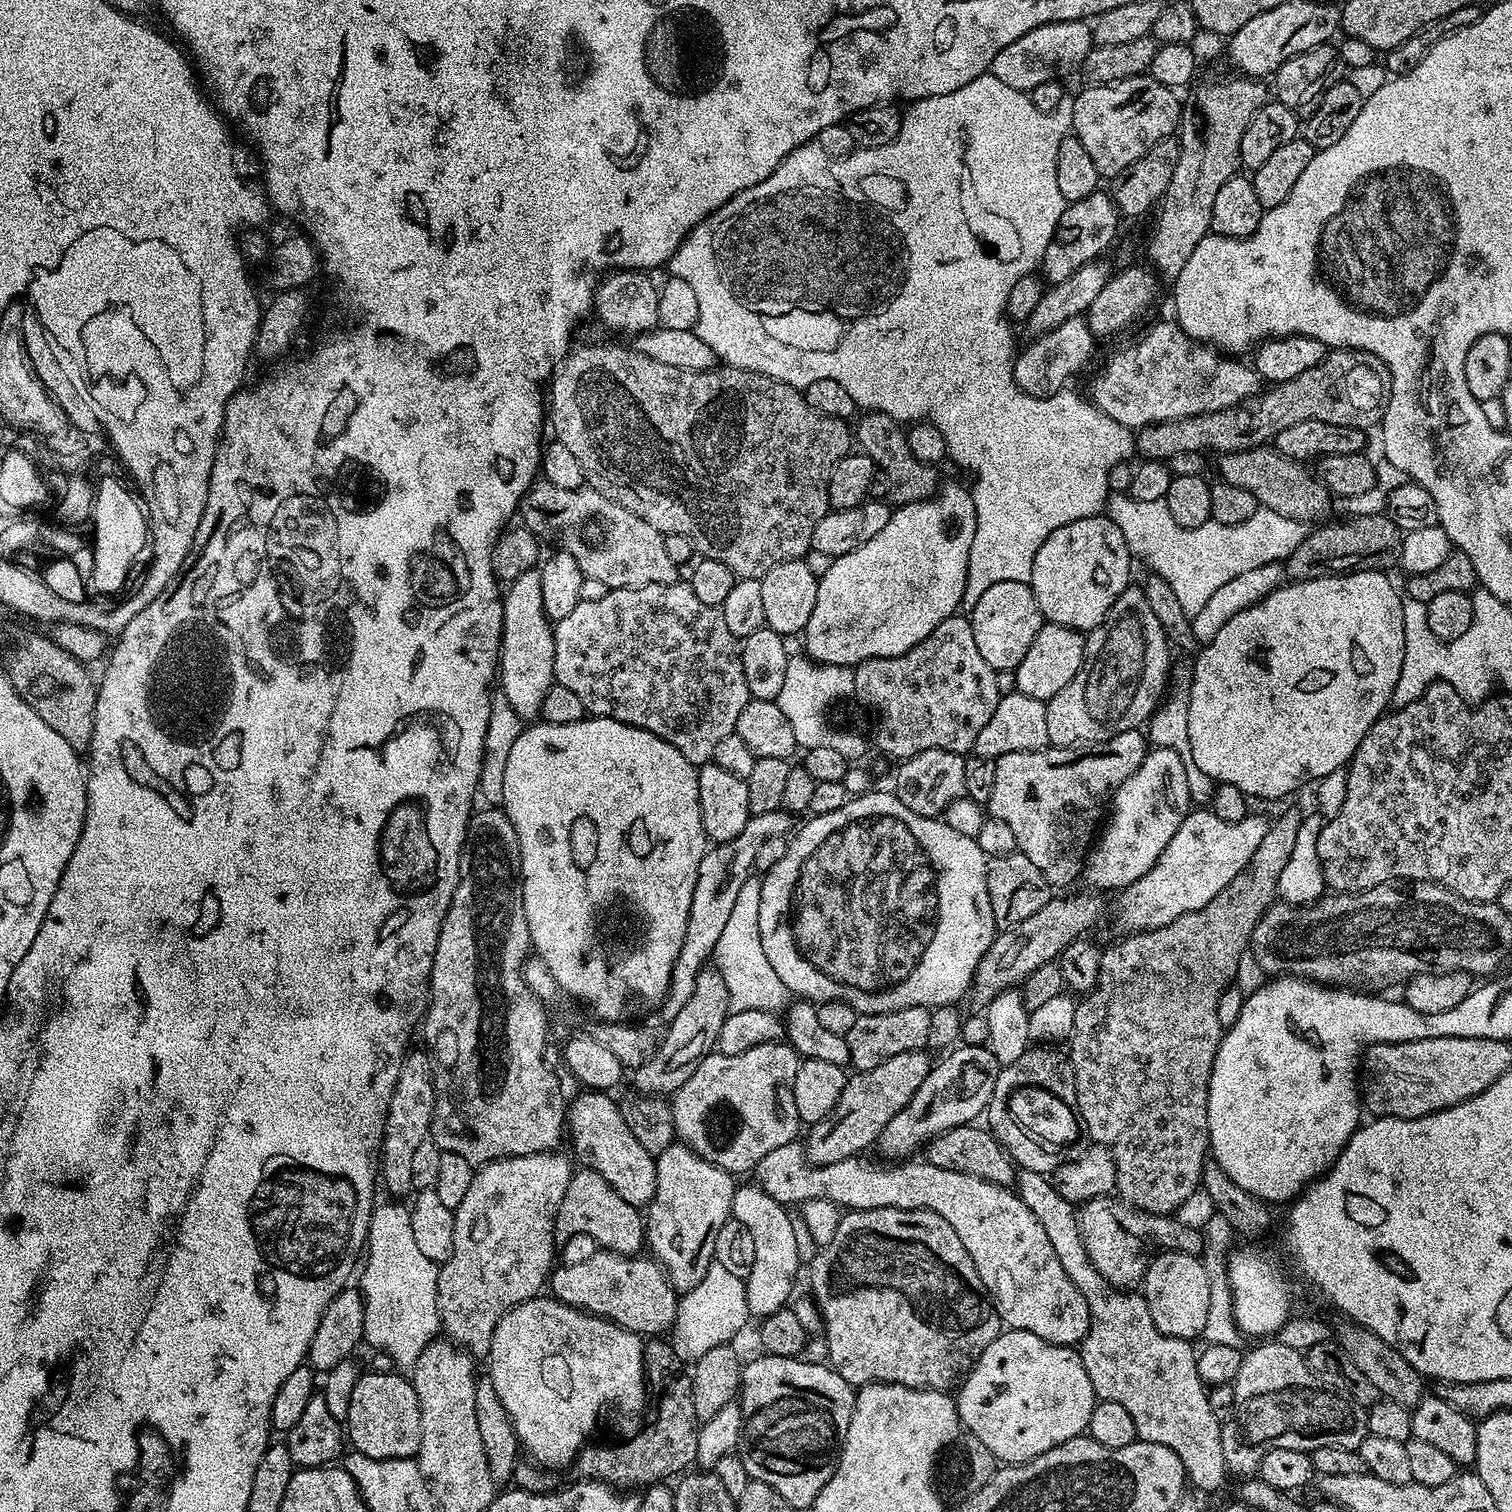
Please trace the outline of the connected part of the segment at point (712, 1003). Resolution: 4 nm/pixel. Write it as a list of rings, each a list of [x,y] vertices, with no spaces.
[[[705,966],[697,976],[694,992],[686,1001],[686,1006],[678,1010],[678,1018],[666,1026],[665,1034],[656,1045],[656,1053],[641,1068],[631,1073],[632,1084],[637,1093],[645,1096],[671,1097],[698,1070],[704,1056],[715,1049],[718,1030],[722,1030],[722,1022],[727,1018],[728,995],[715,966]]]

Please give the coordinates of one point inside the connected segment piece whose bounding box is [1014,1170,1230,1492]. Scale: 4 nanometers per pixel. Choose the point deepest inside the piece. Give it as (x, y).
(1155, 1378)

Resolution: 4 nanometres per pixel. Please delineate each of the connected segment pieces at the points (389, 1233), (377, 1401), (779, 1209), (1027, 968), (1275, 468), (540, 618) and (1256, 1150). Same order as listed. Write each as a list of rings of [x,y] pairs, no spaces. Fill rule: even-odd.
[[[404,1202],[377,1203],[372,1209],[372,1217],[368,1223],[366,1256],[364,1273],[360,1276],[358,1287],[364,1298],[364,1340],[372,1348],[385,1352],[400,1370],[411,1370],[422,1358],[422,1350],[437,1339],[441,1331],[440,1315],[438,1314],[438,1274],[437,1261],[426,1258],[418,1241],[414,1238],[414,1226],[410,1226],[412,1209]]]
[[[395,1371],[368,1372],[360,1374],[350,1397],[349,1414],[346,1419],[346,1440],[355,1451],[375,1460],[407,1460],[420,1451],[422,1418],[418,1410],[418,1394],[414,1394],[411,1379],[404,1380]]]
[[[750,1182],[739,1185],[732,1199],[731,1217],[742,1222],[753,1235],[754,1263],[745,1280],[745,1288],[748,1313],[754,1318],[764,1319],[776,1313],[793,1297],[796,1274],[802,1261],[795,1241],[794,1218],[787,1212],[785,1205],[775,1202],[760,1185]]]
[[[1084,890],[1081,896],[1057,895],[1050,902],[1046,902],[1042,910],[1037,910],[1035,914],[1030,914],[1030,918],[1018,922],[1018,926],[997,931],[990,950],[986,950],[982,962],[976,967],[970,1000],[972,996],[973,1002],[979,1006],[989,1004],[1004,989],[1015,989],[1023,985],[1025,978],[1034,974],[1038,966],[1053,963],[1070,941],[1091,933],[1088,931],[1099,922],[1100,911],[1104,908],[1103,902],[1096,896],[1099,895],[1088,890]]]
[[[1261,446],[1241,452],[1225,452],[1219,460],[1219,479],[1223,483],[1242,486],[1242,490],[1250,490],[1259,507],[1269,508],[1288,519],[1303,522],[1323,521],[1327,517],[1324,515],[1327,514],[1328,507],[1334,502],[1328,487],[1320,481],[1315,471],[1307,472],[1304,469],[1307,467],[1301,466],[1297,461],[1287,460],[1275,447]]]
[[[539,567],[526,570],[511,581],[503,593],[504,617],[500,635],[498,688],[502,697],[524,722],[537,719],[542,710],[542,698],[551,690],[554,670],[554,624],[542,606],[542,578]]]
[[[1281,976],[1265,982],[1256,993],[1245,999],[1242,1014],[1238,1014],[1238,1022],[1221,1035],[1218,1054],[1214,1058],[1214,1070],[1210,1078],[1210,1094],[1208,1095],[1208,1121],[1210,1122],[1210,1156],[1215,1164],[1222,1166],[1242,1190],[1254,1194],[1269,1205],[1287,1205],[1296,1199],[1305,1188],[1320,1179],[1331,1169],[1338,1157],[1344,1153],[1344,1148],[1356,1129],[1361,1127],[1362,1084],[1358,1073],[1362,1068],[1362,1057],[1366,1049],[1374,1044],[1401,1044],[1407,1040],[1419,1040],[1421,1036],[1429,1035],[1429,1019],[1412,1011],[1407,1002],[1395,1004],[1392,1000],[1379,1000],[1376,994],[1365,994],[1360,990],[1345,990],[1327,984],[1313,984],[1310,980],[1301,980],[1295,976]]]

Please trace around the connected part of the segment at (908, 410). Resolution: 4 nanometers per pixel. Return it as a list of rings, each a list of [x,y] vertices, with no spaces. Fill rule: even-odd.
[[[985,74],[974,78],[974,82],[962,86],[950,94],[938,94],[930,98],[911,101],[903,109],[898,138],[886,146],[857,148],[849,156],[843,156],[837,160],[830,158],[830,154],[826,154],[826,150],[822,150],[822,146],[818,146],[815,142],[809,142],[802,145],[801,148],[796,148],[776,167],[774,174],[770,174],[770,178],[758,182],[758,186],[750,186],[746,190],[742,190],[737,196],[733,196],[730,202],[726,202],[724,207],[719,208],[717,212],[711,212],[701,224],[695,224],[691,234],[680,243],[679,250],[676,251],[670,261],[671,275],[684,278],[691,285],[691,289],[695,291],[695,297],[698,298],[698,318],[694,331],[698,334],[698,338],[702,338],[702,342],[706,342],[706,346],[710,346],[716,351],[717,357],[725,365],[733,368],[744,368],[748,372],[757,372],[763,376],[774,378],[778,382],[786,382],[791,388],[799,388],[801,390],[806,386],[810,386],[810,382],[818,382],[818,378],[830,378],[832,381],[840,383],[841,386],[846,386],[846,391],[850,393],[850,398],[854,398],[857,409],[890,414],[894,419],[901,422],[920,422],[927,418],[934,427],[942,430],[942,438],[948,443],[947,455],[950,457],[950,460],[952,456],[954,463],[961,464],[964,468],[969,468],[976,475],[976,481],[970,484],[974,506],[976,507],[976,533],[974,534],[974,546],[970,546],[966,590],[962,594],[962,602],[960,603],[960,608],[968,614],[972,613],[974,606],[978,602],[978,598],[982,598],[983,592],[988,587],[994,586],[994,582],[1029,583],[1032,578],[1034,554],[1038,554],[1038,546],[1042,546],[1042,542],[1046,542],[1046,538],[1050,538],[1050,534],[1054,534],[1054,530],[1058,530],[1070,522],[1078,522],[1082,518],[1101,515],[1102,509],[1105,507],[1106,501],[1110,496],[1108,473],[1113,468],[1123,465],[1125,463],[1123,460],[1133,459],[1136,451],[1136,439],[1133,429],[1114,422],[1114,418],[1102,414],[1096,409],[1095,404],[1089,402],[1085,397],[1084,401],[1078,393],[1065,390],[1056,392],[1052,396],[1031,396],[1022,392],[1016,384],[1014,361],[1018,355],[1018,347],[1016,348],[1016,340],[1012,337],[1013,325],[1006,315],[1008,299],[1010,298],[1010,290],[1014,290],[1014,282],[1018,282],[1018,278],[1022,278],[1024,275],[1030,275],[1037,271],[1038,265],[1043,261],[1046,250],[1050,246],[1050,242],[1056,238],[1056,230],[1060,227],[1060,219],[1064,213],[1066,201],[1062,198],[1062,190],[1058,190],[1058,174],[1054,174],[1054,166],[1058,162],[1058,145],[1062,143],[1062,138],[1071,132],[1071,99],[1065,98],[1061,100],[1059,106],[1053,112],[1043,112],[1042,110],[1038,110],[1038,106],[1034,106],[1031,95],[1027,91],[1020,91],[1011,86],[1006,86],[1006,83],[1002,82],[1001,78]]]

